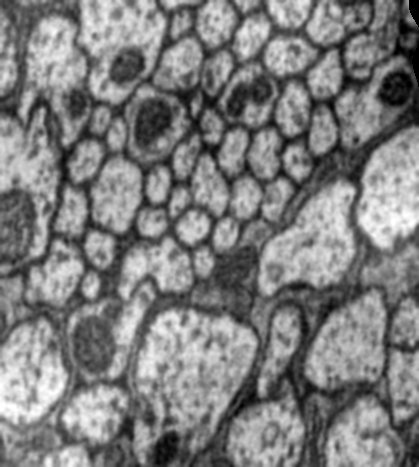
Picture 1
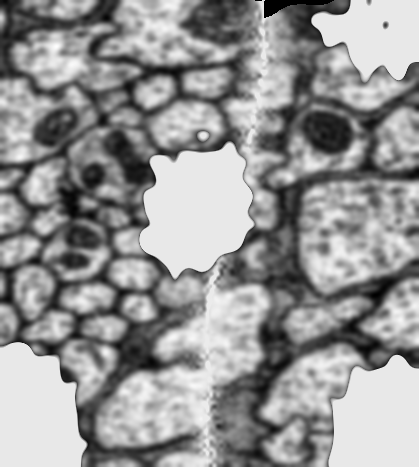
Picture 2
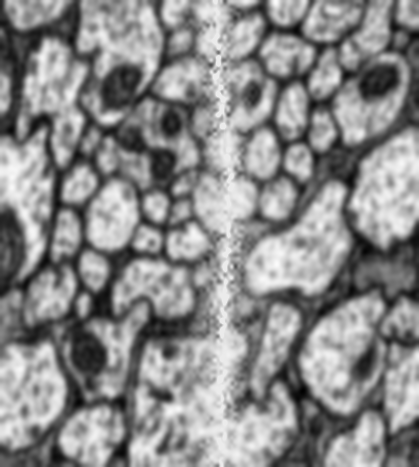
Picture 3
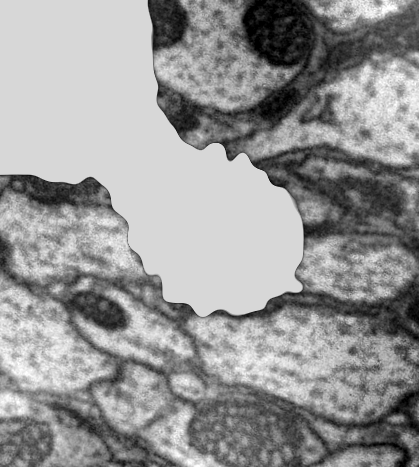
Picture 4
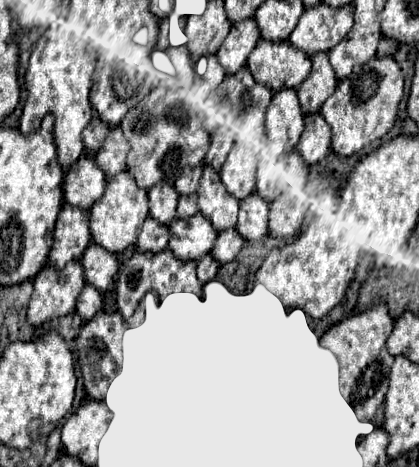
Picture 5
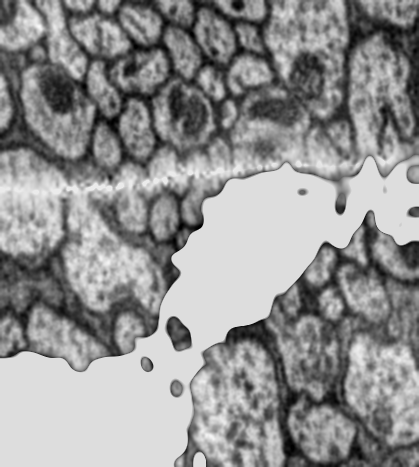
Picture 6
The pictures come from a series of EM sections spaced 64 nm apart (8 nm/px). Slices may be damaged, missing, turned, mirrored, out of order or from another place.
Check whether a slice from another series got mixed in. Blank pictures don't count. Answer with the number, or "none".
4

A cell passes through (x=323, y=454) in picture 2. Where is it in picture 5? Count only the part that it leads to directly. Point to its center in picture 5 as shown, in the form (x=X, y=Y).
(x=415, y=404)

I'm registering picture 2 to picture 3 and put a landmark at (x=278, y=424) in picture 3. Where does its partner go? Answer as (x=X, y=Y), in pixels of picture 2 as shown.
(x=403, y=326)

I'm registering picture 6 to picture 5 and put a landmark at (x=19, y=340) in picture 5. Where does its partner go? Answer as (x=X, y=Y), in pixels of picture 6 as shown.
(x=397, y=336)

